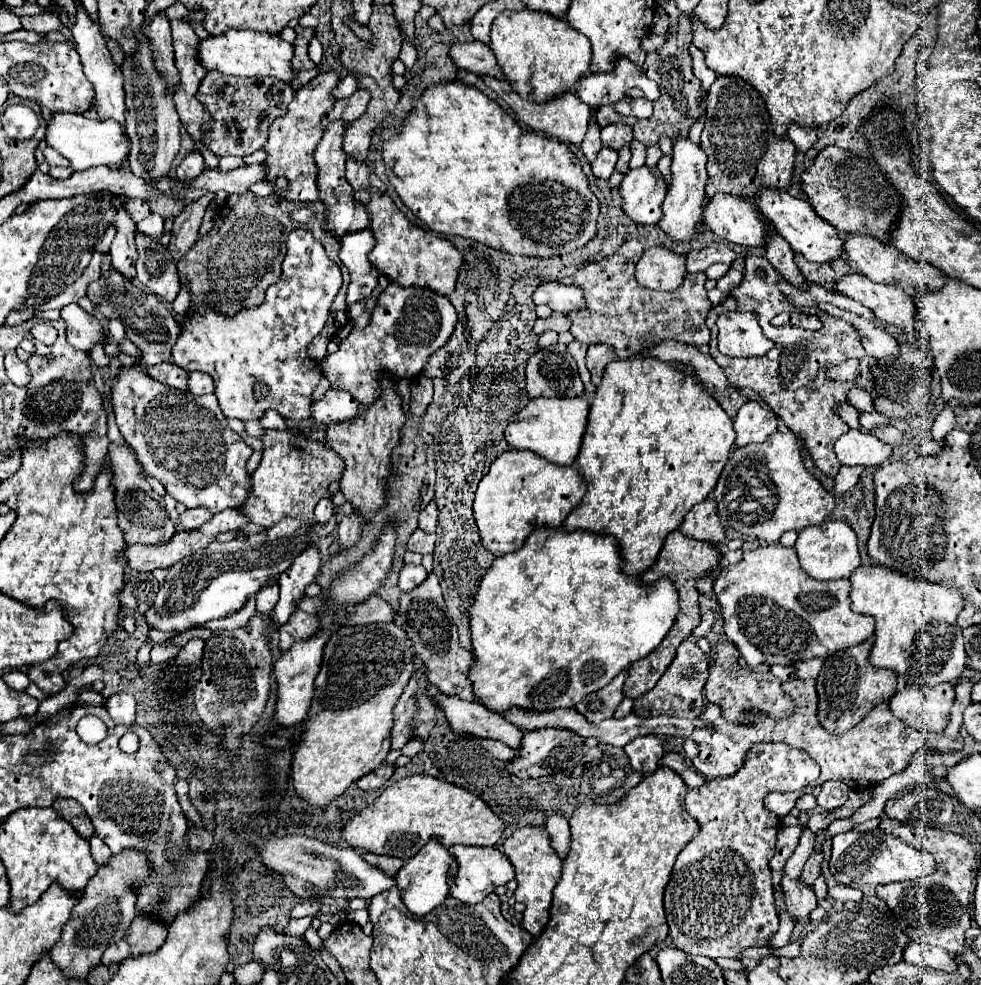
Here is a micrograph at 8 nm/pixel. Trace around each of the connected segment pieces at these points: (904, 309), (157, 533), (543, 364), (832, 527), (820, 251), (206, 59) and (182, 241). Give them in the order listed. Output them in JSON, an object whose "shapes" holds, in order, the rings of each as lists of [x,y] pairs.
{"shapes":[[[[848,273],[836,283],[838,291],[870,307],[886,323],[894,323],[904,337],[916,337],[916,301],[900,285],[878,285],[864,273]]],[[[110,443],[108,457],[110,457],[108,461],[114,469],[118,525],[124,531],[124,541],[128,545],[132,545],[132,543],[144,543],[144,545],[162,545],[162,543],[166,543],[176,533],[174,521],[170,519],[166,507],[160,503],[160,495],[146,483],[146,479],[140,479],[140,465],[136,461],[134,451],[128,445]]],[[[556,343],[530,357],[526,365],[526,393],[530,399],[584,395],[576,361],[566,353],[564,345]]],[[[824,521],[820,525],[806,527],[798,531],[798,539],[794,549],[800,559],[800,567],[814,579],[832,581],[832,579],[846,579],[850,573],[860,565],[860,553],[856,545],[856,533],[844,521]]],[[[760,189],[758,209],[776,227],[776,231],[790,243],[790,247],[796,253],[802,253],[808,261],[826,263],[842,255],[842,237],[838,229],[834,229],[830,223],[818,217],[814,209],[808,205],[808,201],[800,197],[792,197],[786,189]]],[[[230,29],[224,35],[200,41],[198,57],[206,69],[216,69],[224,75],[236,75],[236,77],[270,75],[286,83],[294,79],[294,67],[292,67],[294,45],[284,41],[278,33],[254,33],[254,31]]],[[[206,193],[200,199],[184,205],[182,213],[178,213],[178,217],[174,219],[174,225],[172,225],[172,239],[168,245],[172,259],[178,261],[194,245],[204,211],[210,203],[212,203],[212,193]]]]}

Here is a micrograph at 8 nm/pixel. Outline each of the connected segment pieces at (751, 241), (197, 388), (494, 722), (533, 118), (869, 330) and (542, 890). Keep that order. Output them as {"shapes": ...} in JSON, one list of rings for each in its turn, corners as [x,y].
{"shapes":[[[[716,193],[704,199],[702,223],[718,237],[744,245],[764,245],[764,223],[756,207],[742,197]]],[[[196,371],[196,373],[190,373],[188,389],[194,395],[208,395],[208,393],[214,393],[214,381],[210,381],[210,377],[206,373]]],[[[428,689],[428,695],[444,709],[446,719],[456,733],[470,733],[482,739],[498,739],[516,751],[520,749],[524,733],[484,705],[462,701],[458,697],[448,697],[438,689]]],[[[482,77],[484,83],[496,91],[496,95],[518,115],[518,119],[536,129],[536,131],[542,131],[550,137],[556,137],[560,141],[570,141],[570,143],[576,143],[580,145],[584,135],[586,135],[586,127],[588,127],[588,121],[590,121],[590,107],[582,101],[578,101],[578,95],[576,93],[564,93],[562,97],[554,97],[554,101],[546,101],[546,103],[538,103],[538,101],[530,101],[526,97],[520,97],[518,93],[514,93],[512,85],[506,81],[506,79],[496,79],[496,77]]],[[[822,303],[818,305],[820,309],[828,311],[830,315],[838,315],[838,317],[844,317],[848,319],[862,335],[862,341],[864,341],[864,349],[868,355],[876,357],[876,359],[882,359],[882,361],[892,361],[894,357],[898,357],[898,343],[894,337],[890,337],[886,331],[874,327],[870,321],[850,313],[850,311],[844,311],[844,309],[838,309],[836,305],[828,305],[828,303]]],[[[534,825],[534,827],[522,827],[514,831],[502,845],[502,851],[510,859],[510,863],[516,869],[516,881],[518,889],[514,891],[516,901],[524,903],[526,909],[522,913],[522,927],[532,933],[534,937],[540,935],[540,931],[546,927],[550,919],[550,903],[552,903],[552,891],[560,881],[562,875],[562,857],[556,853],[552,847],[550,833],[546,831],[544,825]]]]}

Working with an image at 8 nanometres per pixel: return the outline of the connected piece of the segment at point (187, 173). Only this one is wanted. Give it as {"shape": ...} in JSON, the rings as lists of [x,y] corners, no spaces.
{"shape":[[[192,151],[188,153],[180,165],[176,167],[176,177],[178,179],[190,179],[190,177],[196,177],[204,171],[204,159],[202,159],[202,153],[200,151]]]}

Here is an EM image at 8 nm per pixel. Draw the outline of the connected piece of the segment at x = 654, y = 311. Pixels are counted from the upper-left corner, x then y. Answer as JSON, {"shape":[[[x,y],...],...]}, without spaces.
{"shape":[[[626,241],[614,255],[604,257],[576,271],[572,277],[558,279],[564,285],[578,285],[584,289],[586,309],[568,313],[572,323],[570,333],[584,345],[606,343],[616,349],[620,359],[632,357],[654,341],[682,341],[688,345],[706,345],[710,341],[710,329],[706,327],[706,315],[712,309],[704,289],[706,273],[694,273],[684,279],[676,291],[654,291],[640,287],[634,269],[640,257],[640,241]]]}

